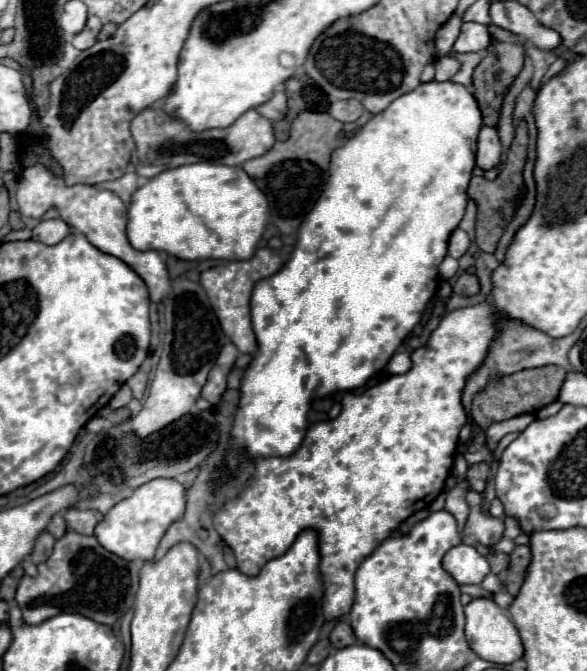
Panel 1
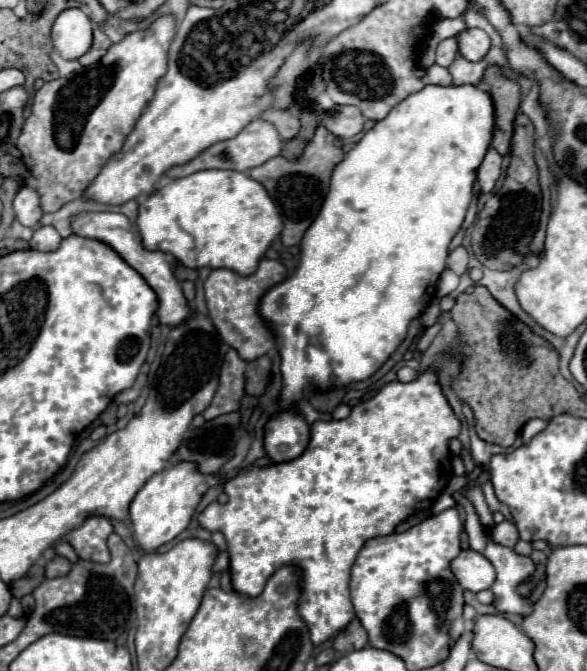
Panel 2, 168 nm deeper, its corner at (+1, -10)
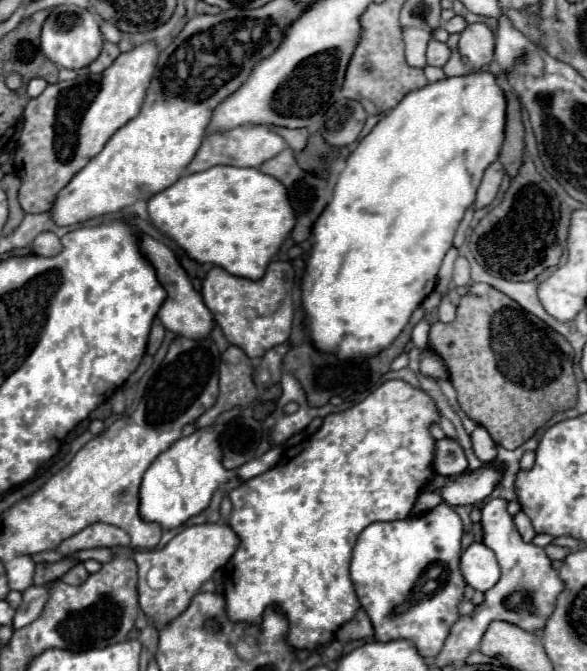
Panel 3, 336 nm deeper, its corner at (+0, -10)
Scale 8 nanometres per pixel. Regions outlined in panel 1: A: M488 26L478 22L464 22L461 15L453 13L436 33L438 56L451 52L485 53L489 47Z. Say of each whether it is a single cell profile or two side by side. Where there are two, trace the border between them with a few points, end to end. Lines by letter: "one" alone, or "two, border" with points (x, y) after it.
A: two, border (463, 21), (459, 33), (452, 44), (452, 51)

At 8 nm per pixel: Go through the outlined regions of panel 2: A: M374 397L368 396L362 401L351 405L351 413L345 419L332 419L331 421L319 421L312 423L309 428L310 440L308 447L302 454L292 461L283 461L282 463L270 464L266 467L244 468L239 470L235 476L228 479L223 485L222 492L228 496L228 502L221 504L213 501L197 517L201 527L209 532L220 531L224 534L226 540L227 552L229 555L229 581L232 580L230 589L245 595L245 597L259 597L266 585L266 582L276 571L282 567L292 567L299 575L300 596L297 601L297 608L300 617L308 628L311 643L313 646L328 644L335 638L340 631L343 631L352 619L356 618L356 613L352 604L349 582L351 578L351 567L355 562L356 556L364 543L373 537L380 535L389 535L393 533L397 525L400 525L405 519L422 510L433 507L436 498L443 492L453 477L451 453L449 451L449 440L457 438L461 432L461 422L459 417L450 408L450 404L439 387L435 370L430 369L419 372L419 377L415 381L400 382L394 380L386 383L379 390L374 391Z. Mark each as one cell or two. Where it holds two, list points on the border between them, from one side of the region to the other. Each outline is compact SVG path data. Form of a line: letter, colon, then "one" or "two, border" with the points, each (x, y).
A: one

